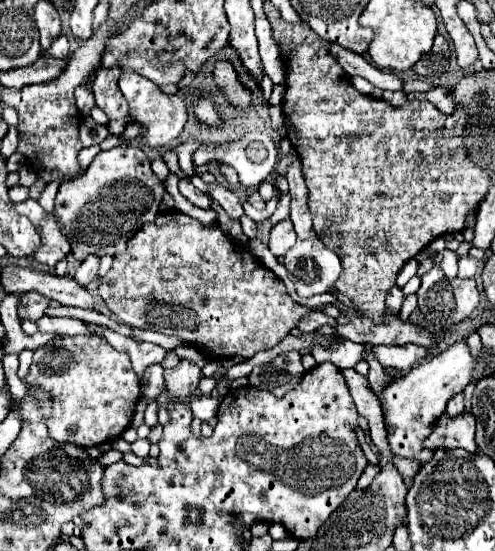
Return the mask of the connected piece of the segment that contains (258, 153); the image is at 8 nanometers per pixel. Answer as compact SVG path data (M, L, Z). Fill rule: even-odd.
M249 134L219 148L197 148L193 152L193 164L203 166L211 160L219 160L237 170L243 186L259 186L271 176L277 164L277 154L277 142L267 134Z

